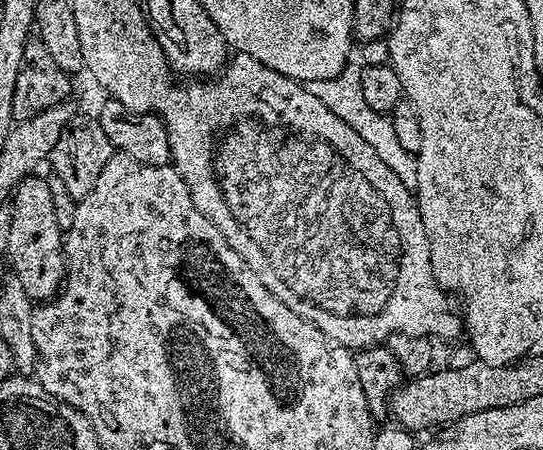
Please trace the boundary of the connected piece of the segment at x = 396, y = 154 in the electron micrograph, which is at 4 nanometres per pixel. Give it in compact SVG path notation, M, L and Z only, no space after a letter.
M349 64L341 74L330 80L314 80L307 83L308 91L318 96L318 100L322 100L322 104L326 104L326 108L330 108L334 116L338 116L338 120L346 120L346 124L350 124L350 128L354 128L354 132L358 132L358 136L362 136L362 140L366 140L366 144L370 144L370 148L374 148L374 152L382 156L384 163L394 172L394 176L398 176L398 180L402 180L402 184L410 188L415 187L418 180L416 155L402 148L398 132L394 132L391 117L378 113L374 108L370 108L370 104L366 104L366 99L362 96L363 75L363 69L359 65L356 67L355 64Z

